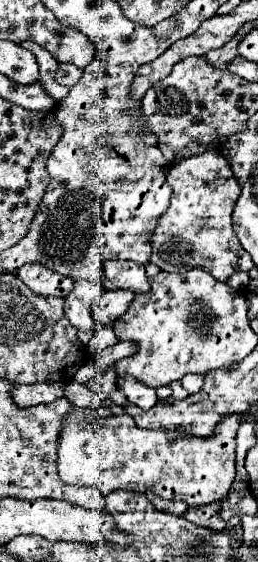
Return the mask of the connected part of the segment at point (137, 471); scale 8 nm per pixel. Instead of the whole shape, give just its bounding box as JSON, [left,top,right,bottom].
[59,407,239,507]

